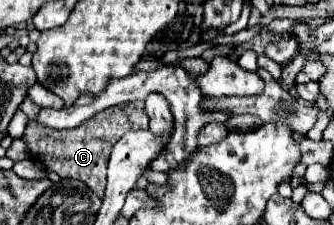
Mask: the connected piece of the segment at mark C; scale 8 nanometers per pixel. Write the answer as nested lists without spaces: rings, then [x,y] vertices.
[[[137,101],[137,103],[113,105],[105,111],[99,111],[89,121],[85,121],[73,129],[51,129],[51,127],[41,125],[39,121],[29,121],[23,141],[27,143],[33,159],[43,163],[47,171],[55,171],[61,177],[79,179],[97,197],[103,199],[105,183],[107,183],[107,163],[109,163],[109,155],[111,155],[115,141],[119,141],[121,135],[127,131],[147,129],[147,127],[149,127],[147,111],[145,111],[143,103]]]

